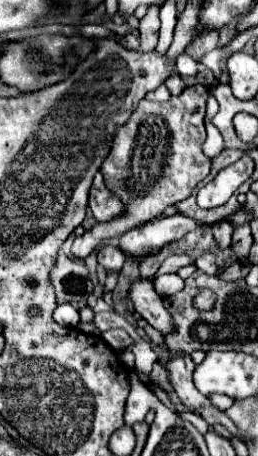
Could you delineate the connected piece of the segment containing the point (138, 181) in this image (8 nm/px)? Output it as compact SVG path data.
M195 85L165 103L143 99L137 105L129 121L119 127L111 153L101 165L105 185L123 201L125 215L109 223L97 223L91 231L75 237L71 247L71 255L75 259L85 259L97 245L109 243L129 229L157 219L163 215L165 207L187 199L195 185L211 173L211 161L201 151L205 141L205 103L207 89L203 85Z

